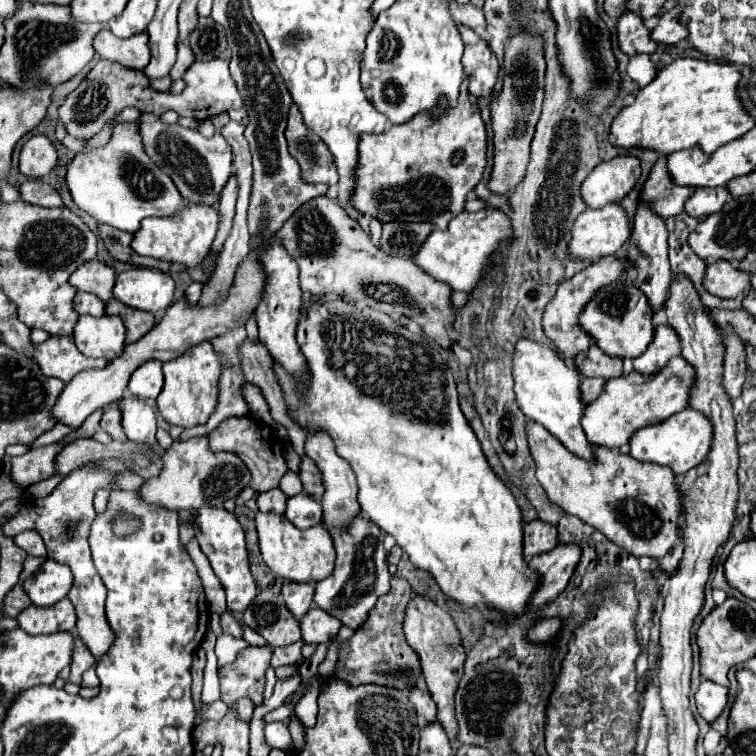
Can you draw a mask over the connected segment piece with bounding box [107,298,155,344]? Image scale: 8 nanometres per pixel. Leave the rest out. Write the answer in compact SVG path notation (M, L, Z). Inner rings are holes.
M111 298L107 302L107 314L115 314L123 320L123 324L127 328L127 344L145 336L155 324L155 316L151 312L141 312L141 310L129 308L115 298Z

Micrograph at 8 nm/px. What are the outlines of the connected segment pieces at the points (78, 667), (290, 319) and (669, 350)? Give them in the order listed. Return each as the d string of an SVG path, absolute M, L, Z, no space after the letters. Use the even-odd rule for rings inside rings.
M75 638L75 650L73 650L73 662L71 662L71 676L69 682L73 684L81 684L81 676L85 670L89 670L95 664L95 658L91 656L91 652L87 650L87 646Z
M279 240L273 242L273 246L261 256L263 268L267 272L267 286L265 286L265 294L261 304L255 310L255 318L259 324L259 340L261 344L269 350L273 360L279 360L283 364L283 368L287 368L287 372L291 372L293 376L299 374L299 380L303 380L303 374L307 376L307 360L305 356L299 352L299 344L295 338L299 320L301 320L301 288L299 288L299 268L295 264L295 260L285 252L285 248L279 244Z
M659 324L655 328L655 338L649 344L649 348L633 360L633 368L643 374L657 372L663 368L671 358L679 356L679 338L675 336L675 330L669 324Z

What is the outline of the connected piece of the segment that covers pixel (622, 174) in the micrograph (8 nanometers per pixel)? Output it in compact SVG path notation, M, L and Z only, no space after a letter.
M617 156L599 164L581 186L581 196L591 208L603 208L613 200L621 200L633 190L641 176L641 162L635 156Z

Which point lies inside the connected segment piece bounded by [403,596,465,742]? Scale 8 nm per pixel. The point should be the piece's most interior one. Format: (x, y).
(430, 631)

